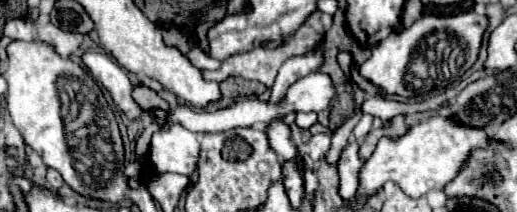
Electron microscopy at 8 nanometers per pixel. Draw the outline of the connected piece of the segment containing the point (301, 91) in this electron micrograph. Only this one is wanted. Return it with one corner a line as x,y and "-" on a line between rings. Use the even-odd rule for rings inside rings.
311,72
301,78
285,96
285,108
281,112
321,112
329,108
335,96
335,84
329,74

